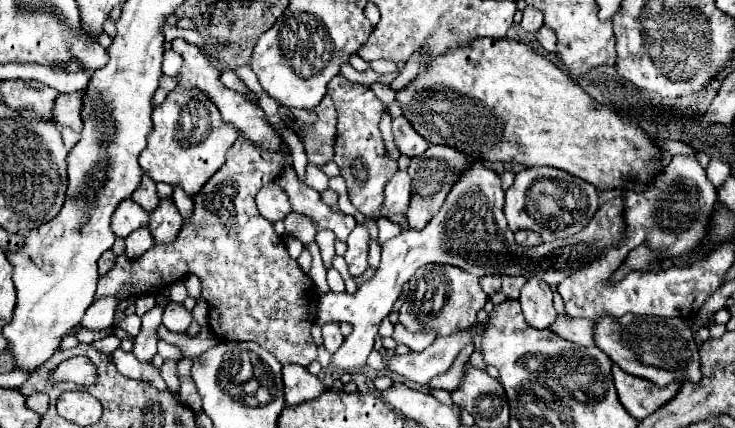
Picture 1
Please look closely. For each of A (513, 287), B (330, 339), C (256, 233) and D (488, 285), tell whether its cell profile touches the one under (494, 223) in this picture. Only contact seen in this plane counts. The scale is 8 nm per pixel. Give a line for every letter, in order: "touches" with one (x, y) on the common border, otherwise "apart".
A: touches (514, 275)
B: touches (331, 321)
C: touches (316, 308)
D: touches (490, 274)

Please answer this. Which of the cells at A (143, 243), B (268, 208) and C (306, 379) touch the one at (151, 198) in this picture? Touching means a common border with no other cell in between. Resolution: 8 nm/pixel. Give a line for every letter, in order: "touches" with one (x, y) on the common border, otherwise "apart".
A: apart
B: apart
C: apart

